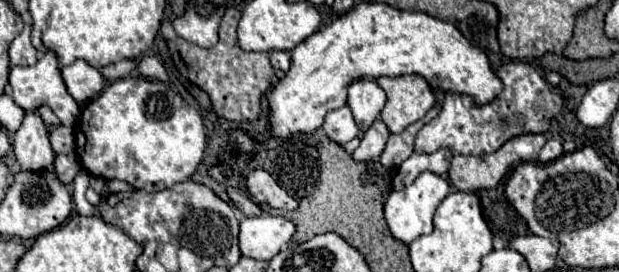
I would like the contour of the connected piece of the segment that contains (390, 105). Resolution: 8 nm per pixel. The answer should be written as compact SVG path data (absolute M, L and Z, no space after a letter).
M382 76L376 82L388 98L380 116L392 134L404 132L434 106L434 92L422 76Z

